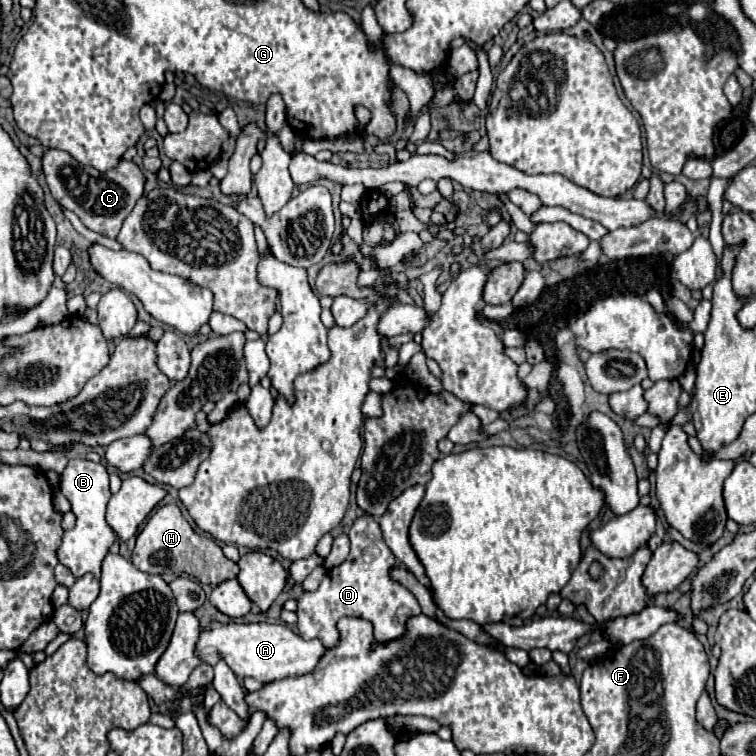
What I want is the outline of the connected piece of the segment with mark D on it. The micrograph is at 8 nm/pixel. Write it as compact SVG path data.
M362 516L354 522L348 536L352 542L348 558L324 576L318 590L304 592L298 598L296 614L298 614L300 636L304 640L318 638L326 648L338 644L336 622L342 616L356 616L370 620L374 624L374 636L376 636L374 640L388 642L404 634L404 622L410 616L420 614L416 598L404 586L390 580L388 576L388 570L396 564L396 558L388 550L378 522L372 516Z

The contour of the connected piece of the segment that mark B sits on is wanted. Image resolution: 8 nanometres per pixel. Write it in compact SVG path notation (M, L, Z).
M70 460L68 466L62 472L60 478L60 490L72 504L72 512L76 514L76 526L70 532L64 532L62 544L58 548L58 560L72 570L76 578L80 578L86 572L92 572L94 576L100 576L100 566L104 556L108 554L110 546L118 542L116 532L106 522L106 504L110 498L108 488L108 472L104 464L92 462L92 460Z

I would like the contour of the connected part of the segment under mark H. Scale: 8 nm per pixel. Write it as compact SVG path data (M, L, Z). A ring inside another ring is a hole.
M176 504L160 506L154 516L150 516L136 538L132 564L146 574L190 574L208 586L218 586L220 582L238 576L238 564L224 556L218 542L194 532Z

